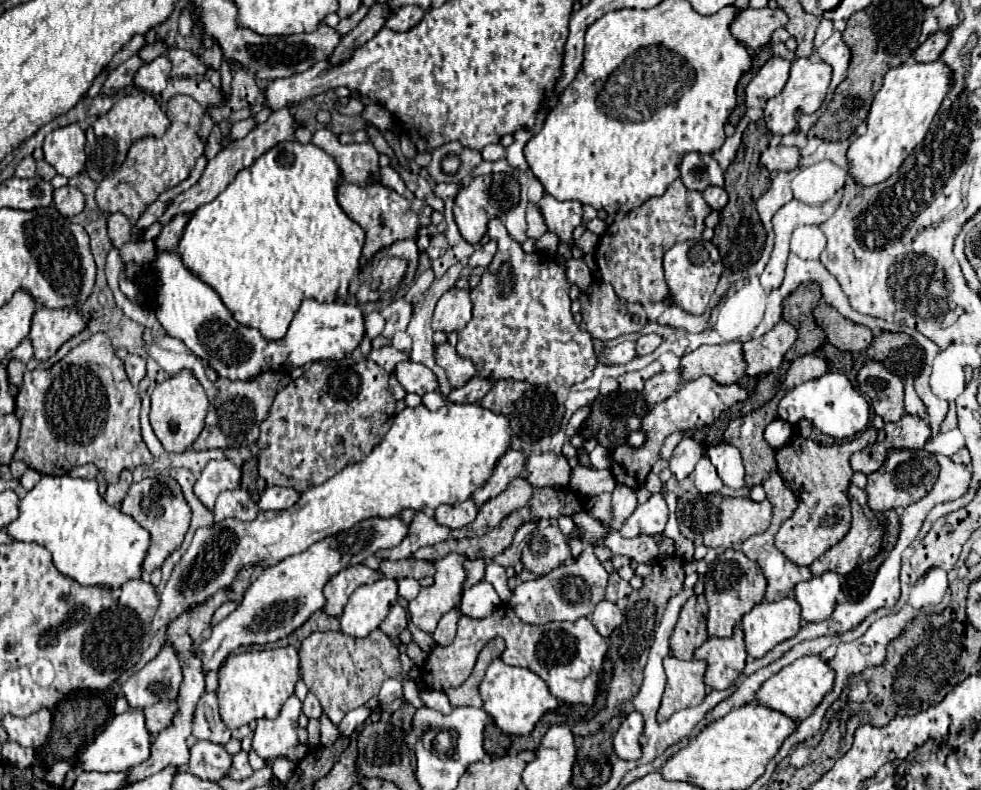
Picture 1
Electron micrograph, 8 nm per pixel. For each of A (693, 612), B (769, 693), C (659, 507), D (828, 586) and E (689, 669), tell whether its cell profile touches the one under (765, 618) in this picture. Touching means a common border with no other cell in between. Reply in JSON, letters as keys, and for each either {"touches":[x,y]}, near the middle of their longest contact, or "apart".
{"A":"apart","B":"apart","C":"apart","D":{"touches":[799,606]},"E":"apart"}

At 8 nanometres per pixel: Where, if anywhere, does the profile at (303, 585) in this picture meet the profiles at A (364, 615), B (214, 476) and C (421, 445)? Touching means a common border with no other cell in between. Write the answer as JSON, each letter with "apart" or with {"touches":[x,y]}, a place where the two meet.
{"A":"apart","B":"apart","C":{"touches":[326,537]}}

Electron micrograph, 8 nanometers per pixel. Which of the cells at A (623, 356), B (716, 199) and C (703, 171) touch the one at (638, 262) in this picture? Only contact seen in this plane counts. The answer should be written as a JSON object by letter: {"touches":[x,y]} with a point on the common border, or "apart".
{"A":"apart","B":{"touches":[705,201]},"C":{"touches":[687,187]}}

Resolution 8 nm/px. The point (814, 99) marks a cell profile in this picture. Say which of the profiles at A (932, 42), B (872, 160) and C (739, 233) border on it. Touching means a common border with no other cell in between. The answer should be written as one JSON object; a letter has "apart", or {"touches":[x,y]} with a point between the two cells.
{"A":"apart","B":"apart","C":{"touches":[766,126]}}

